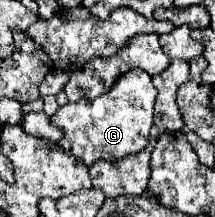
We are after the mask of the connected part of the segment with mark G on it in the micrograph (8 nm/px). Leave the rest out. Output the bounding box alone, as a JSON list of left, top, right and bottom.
[50,68,156,166]

